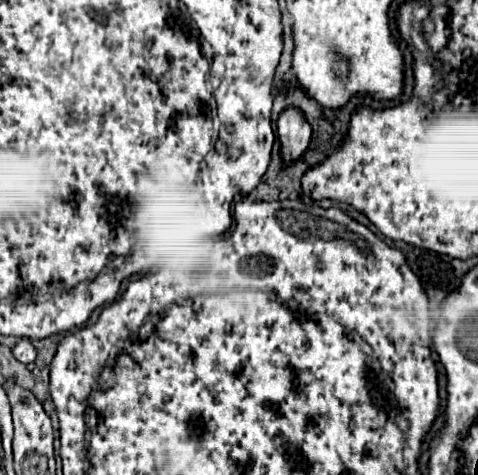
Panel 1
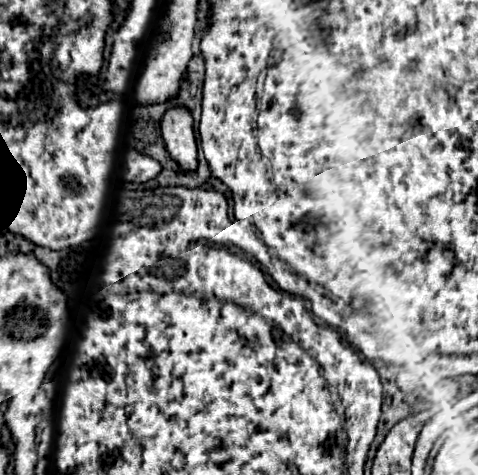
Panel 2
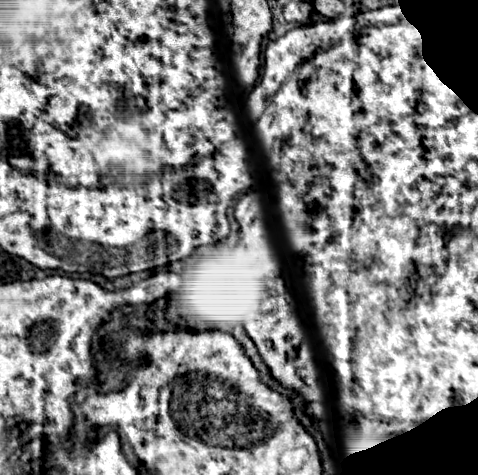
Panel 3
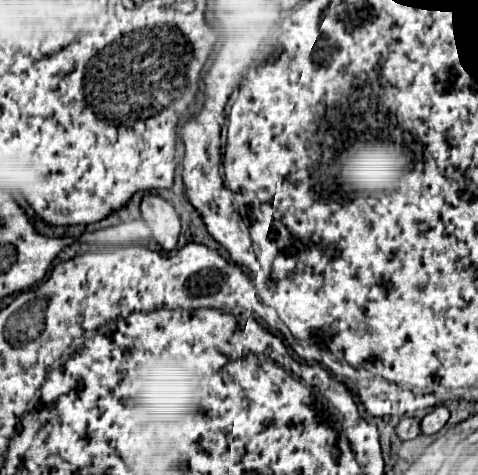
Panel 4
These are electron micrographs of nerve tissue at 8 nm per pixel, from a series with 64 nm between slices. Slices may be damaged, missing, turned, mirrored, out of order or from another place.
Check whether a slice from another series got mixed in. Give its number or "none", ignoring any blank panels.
none

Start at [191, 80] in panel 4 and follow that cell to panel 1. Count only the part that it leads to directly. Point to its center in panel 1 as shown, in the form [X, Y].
[339, 4]

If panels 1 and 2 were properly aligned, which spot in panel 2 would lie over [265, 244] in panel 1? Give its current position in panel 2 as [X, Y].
[197, 231]

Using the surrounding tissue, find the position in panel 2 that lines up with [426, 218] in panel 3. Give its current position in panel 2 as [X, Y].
[448, 162]

